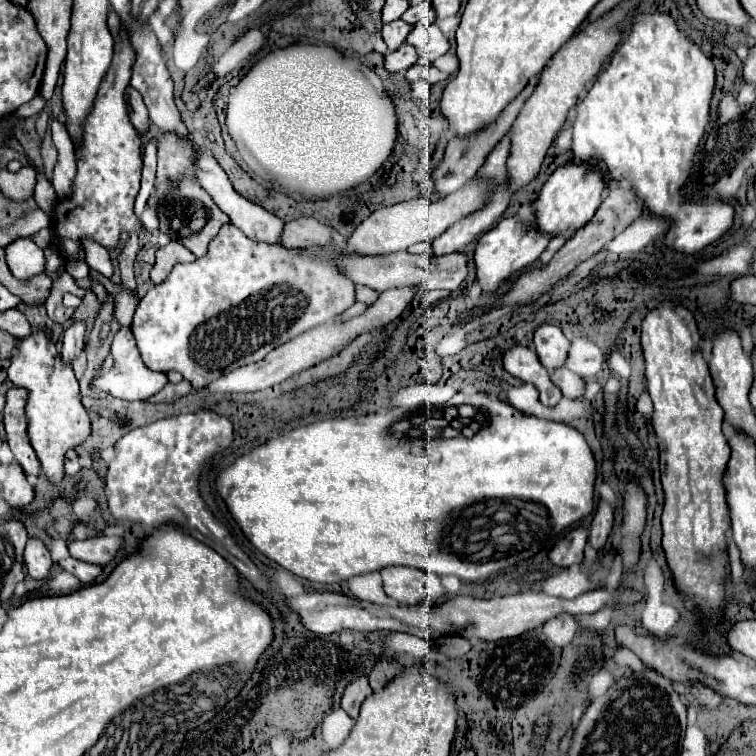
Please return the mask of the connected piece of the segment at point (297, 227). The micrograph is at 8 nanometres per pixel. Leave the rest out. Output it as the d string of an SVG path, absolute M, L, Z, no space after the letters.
M298 218L284 226L284 244L288 248L306 248L316 244L330 244L336 230L320 224L314 218Z

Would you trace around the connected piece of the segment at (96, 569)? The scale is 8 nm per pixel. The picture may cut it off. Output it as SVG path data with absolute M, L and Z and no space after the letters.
M66 558L66 560L60 560L60 566L74 574L82 584L94 584L94 580L102 574L102 566L96 566L96 564L88 564L88 562L82 562L82 560L76 560L76 558Z

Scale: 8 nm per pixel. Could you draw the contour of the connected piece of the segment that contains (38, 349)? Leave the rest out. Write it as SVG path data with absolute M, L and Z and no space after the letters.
M36 330L16 344L16 354L10 358L8 378L14 386L28 390L28 436L42 464L42 472L50 482L64 478L64 452L78 446L90 434L88 412L80 402L78 380L70 364L64 364L56 344L44 330Z

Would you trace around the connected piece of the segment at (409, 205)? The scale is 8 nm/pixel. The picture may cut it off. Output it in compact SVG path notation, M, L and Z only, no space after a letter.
M468 182L462 190L456 190L448 194L444 200L430 202L426 198L416 198L408 202L400 202L390 208L380 208L372 212L356 230L354 234L344 242L342 248L352 248L354 252L364 252L364 254L388 254L388 252L398 252L406 250L408 246L416 242L432 242L444 228L452 226L456 220L464 218L468 212L474 212L480 208L486 200L486 184L480 182Z

